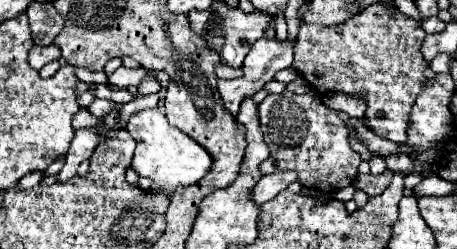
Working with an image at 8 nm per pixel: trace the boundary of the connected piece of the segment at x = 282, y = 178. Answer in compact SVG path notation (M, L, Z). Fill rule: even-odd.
M276 172L276 174L262 176L260 182L254 188L254 202L256 204L264 204L264 202L276 198L292 182L298 182L298 174L296 172Z

